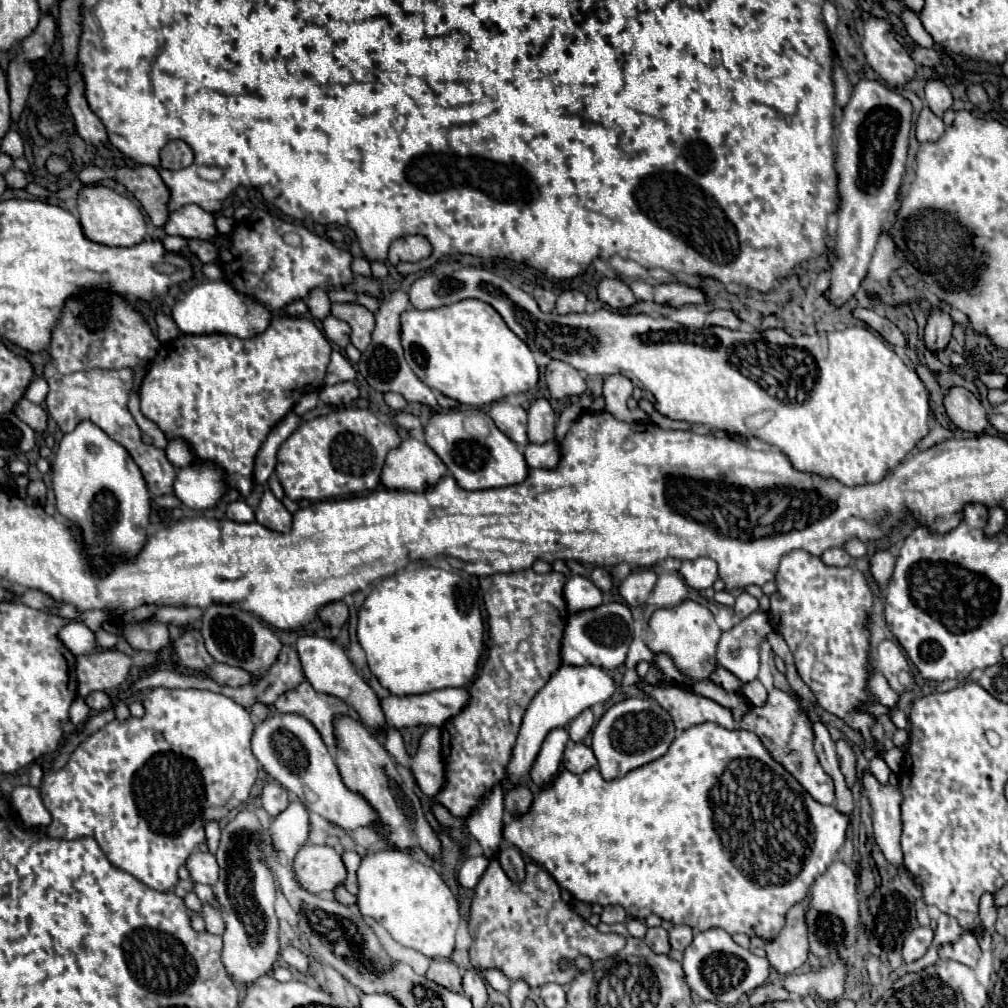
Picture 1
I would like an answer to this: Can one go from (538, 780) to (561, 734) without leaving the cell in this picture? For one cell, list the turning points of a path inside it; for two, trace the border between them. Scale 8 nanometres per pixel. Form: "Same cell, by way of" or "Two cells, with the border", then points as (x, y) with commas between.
Same cell, by way of (548, 758)

